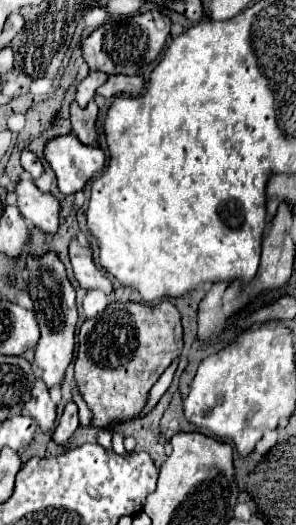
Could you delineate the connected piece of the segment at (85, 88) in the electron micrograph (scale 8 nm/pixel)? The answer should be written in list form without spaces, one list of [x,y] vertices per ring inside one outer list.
[[[91,72],[79,86],[77,86],[77,104],[79,106],[87,106],[93,98],[95,98],[95,92],[101,84],[107,82],[107,74],[103,72]]]

